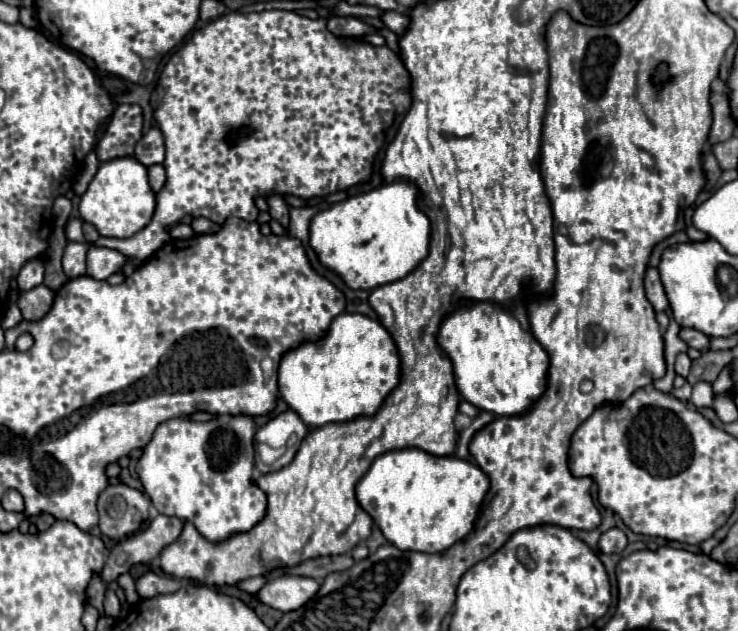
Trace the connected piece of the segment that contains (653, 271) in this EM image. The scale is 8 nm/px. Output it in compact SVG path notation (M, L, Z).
M649 268L647 270L647 276L645 276L645 292L647 292L647 298L649 298L649 302L653 304L653 308L657 312L669 308L669 300L665 296L665 288L661 284L661 278L659 278L657 268Z

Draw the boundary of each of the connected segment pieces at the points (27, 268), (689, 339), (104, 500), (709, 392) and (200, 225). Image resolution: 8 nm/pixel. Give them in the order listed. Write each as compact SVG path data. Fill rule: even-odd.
M33 258L33 260L25 262L25 266L21 268L21 272L17 276L17 284L19 284L21 292L43 284L43 260Z
M683 328L681 330L681 338L685 338L685 342L691 346L691 348L697 348L697 350L707 350L709 348L709 342L711 338L699 330L691 330L691 328Z
M125 484L107 486L99 498L99 528L109 538L135 532L149 518L149 498Z
M697 382L693 386L693 394L691 394L691 402L701 408L701 406L711 406L713 404L713 388L711 382Z
M203 217L193 219L191 226L196 234L214 233L220 229L220 225Z

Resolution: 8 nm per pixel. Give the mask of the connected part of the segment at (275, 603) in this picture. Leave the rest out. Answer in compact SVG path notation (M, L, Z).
M283 574L273 580L269 580L257 598L281 612L291 612L301 608L313 594L319 590L319 582L315 578L307 576L293 576L293 574Z

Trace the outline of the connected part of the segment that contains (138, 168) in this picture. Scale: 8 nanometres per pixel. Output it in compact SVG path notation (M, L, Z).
M133 156L101 162L87 192L81 196L79 212L81 218L93 224L101 236L131 238L151 222L155 212L155 192L149 186L147 168Z

